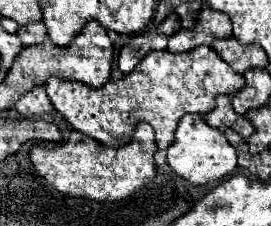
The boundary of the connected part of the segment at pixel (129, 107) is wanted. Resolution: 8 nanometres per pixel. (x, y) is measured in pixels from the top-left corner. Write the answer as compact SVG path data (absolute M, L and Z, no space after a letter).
M199 46L185 54L151 52L129 76L117 82L107 82L103 88L89 88L85 84L67 82L61 78L47 80L47 96L57 112L79 132L95 138L105 146L121 146L133 140L139 122L153 126L159 150L169 148L175 128L185 114L207 114L215 108L215 96L235 94L245 86L245 78L233 72L217 52L209 46Z

